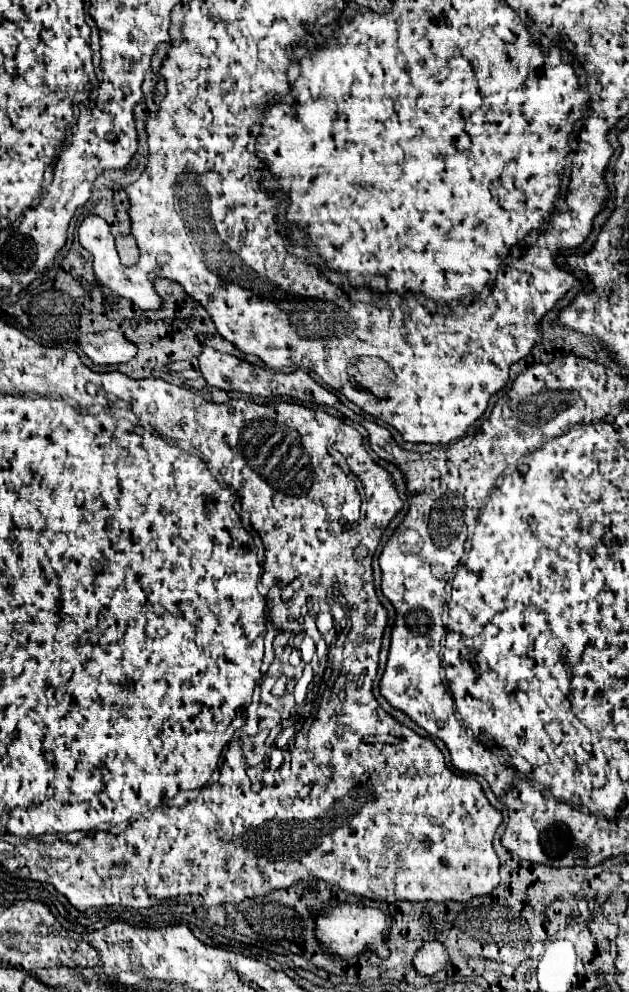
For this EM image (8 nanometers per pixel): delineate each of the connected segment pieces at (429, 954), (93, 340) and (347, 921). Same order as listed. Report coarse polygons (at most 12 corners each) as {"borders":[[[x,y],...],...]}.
{"borders":[[[427,942],[413,964],[421,976],[433,976],[449,956],[439,942]],[[119,330],[83,334],[79,348],[99,366],[129,362],[137,348]],[[341,904],[317,916],[317,940],[351,958],[363,948],[389,956],[391,918]]]}

